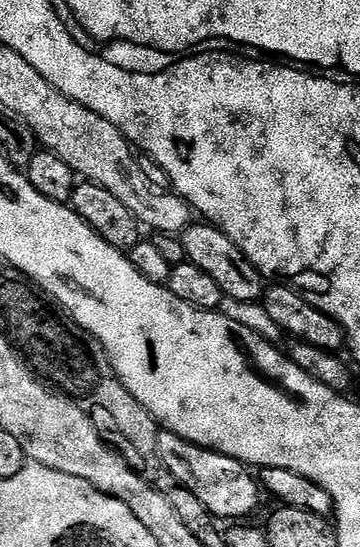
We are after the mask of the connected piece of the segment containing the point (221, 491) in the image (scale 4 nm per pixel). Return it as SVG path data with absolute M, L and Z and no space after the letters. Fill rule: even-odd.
M163 430L157 438L157 450L161 462L197 498L201 498L201 506L205 506L212 516L220 521L239 522L254 510L261 497L261 484L255 480L252 469L240 460L229 458L220 452L208 448L198 448L193 442L181 438L177 434ZM223 519L223 520L222 520Z

